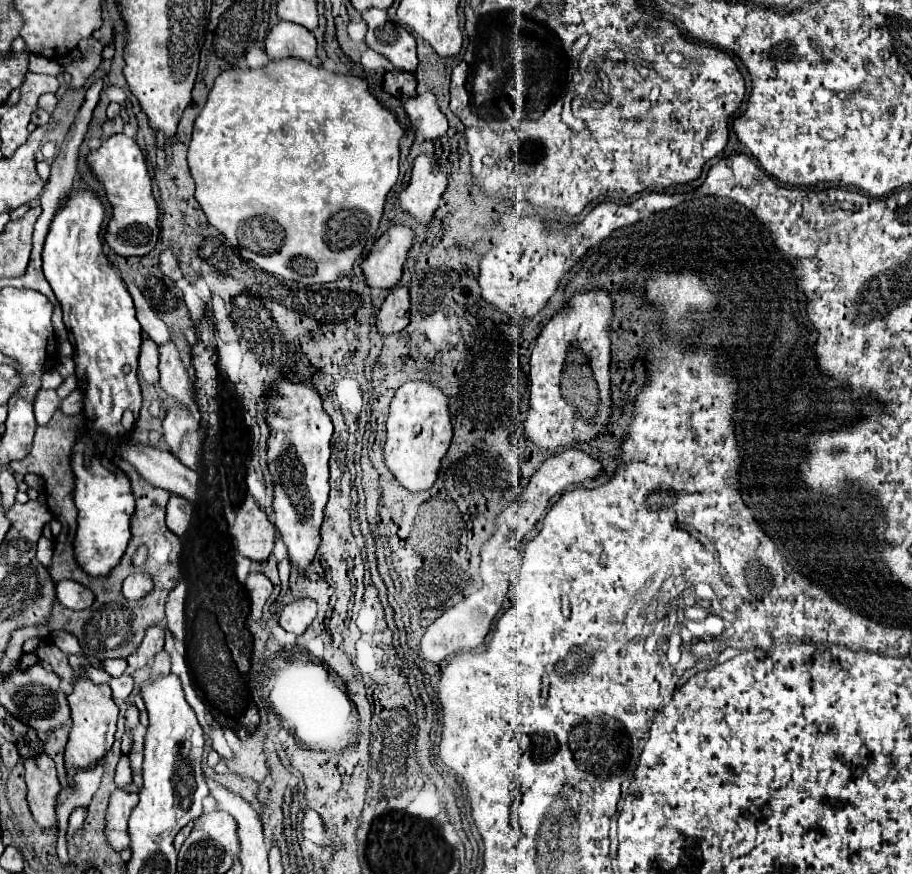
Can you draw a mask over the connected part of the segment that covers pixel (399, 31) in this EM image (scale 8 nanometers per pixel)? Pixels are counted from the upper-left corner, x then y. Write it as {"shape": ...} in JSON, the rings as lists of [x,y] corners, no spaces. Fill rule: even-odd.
{"shape":[[[366,9],[362,13],[368,33],[366,45],[376,53],[390,59],[394,69],[416,71],[416,41],[414,37],[398,23],[394,23],[384,9]]]}

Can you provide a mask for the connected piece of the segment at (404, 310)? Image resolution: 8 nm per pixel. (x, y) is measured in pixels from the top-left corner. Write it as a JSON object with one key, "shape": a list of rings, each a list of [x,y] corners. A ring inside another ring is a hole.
{"shape":[[[394,287],[390,289],[390,295],[384,299],[382,309],[376,317],[376,327],[384,335],[402,331],[410,321],[410,297],[408,287]]]}

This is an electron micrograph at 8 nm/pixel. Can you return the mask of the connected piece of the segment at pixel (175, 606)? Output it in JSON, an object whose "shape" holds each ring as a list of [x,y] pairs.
{"shape":[[[184,577],[178,581],[178,585],[170,591],[166,601],[166,625],[172,631],[172,635],[182,641],[184,639],[184,603],[186,603],[188,587]]]}

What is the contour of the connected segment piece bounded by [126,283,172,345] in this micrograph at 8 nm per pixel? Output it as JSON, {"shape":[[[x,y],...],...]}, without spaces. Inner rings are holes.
{"shape":[[[126,283],[128,291],[134,299],[134,307],[136,307],[136,319],[140,321],[142,329],[148,333],[148,337],[156,343],[156,345],[166,345],[172,343],[172,329],[160,319],[156,317],[156,313],[150,309],[150,305],[146,303],[146,299],[142,297],[142,293],[138,291],[138,287],[134,283]]]}

